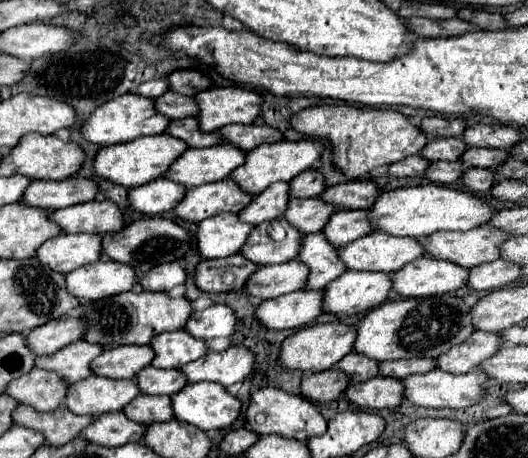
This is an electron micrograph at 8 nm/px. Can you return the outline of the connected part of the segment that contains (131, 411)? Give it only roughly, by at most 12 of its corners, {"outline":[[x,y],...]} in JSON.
{"outline":[[169,396],[133,398],[123,414],[149,426],[173,418]]}

